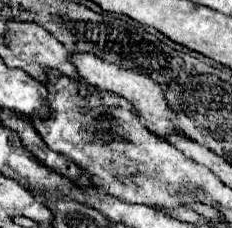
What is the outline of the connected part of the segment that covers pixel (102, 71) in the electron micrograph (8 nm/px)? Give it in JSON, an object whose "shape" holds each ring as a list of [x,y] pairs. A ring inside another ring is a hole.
{"shape":[[[72,54],[72,62],[76,64],[78,74],[86,82],[90,82],[90,86],[114,92],[114,94],[130,100],[136,106],[138,114],[142,116],[144,126],[148,126],[148,130],[152,130],[154,134],[158,134],[158,136],[164,138],[164,134],[168,134],[168,130],[176,130],[176,126],[174,126],[176,114],[172,114],[172,110],[168,110],[168,100],[164,98],[164,90],[160,88],[160,84],[156,84],[148,76],[132,72],[132,70],[118,68],[114,64],[108,64],[108,62],[100,60],[100,58],[96,58],[94,54]]]}

